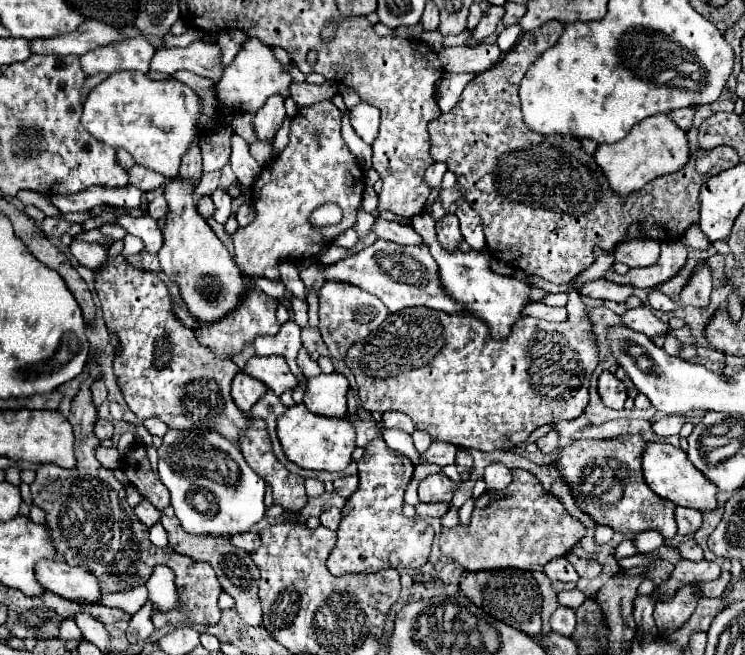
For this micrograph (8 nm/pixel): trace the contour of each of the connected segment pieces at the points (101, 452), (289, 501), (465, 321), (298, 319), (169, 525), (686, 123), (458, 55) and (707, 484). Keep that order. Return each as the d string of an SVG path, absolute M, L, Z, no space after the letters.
M97 447L97 459L107 467L107 469L119 469L121 467L121 453L115 447Z
M253 419L249 431L241 437L241 445L239 445L239 447L241 447L243 455L245 455L245 461L251 465L251 469L253 469L261 479L265 479L267 485L271 485L271 489L273 489L273 501L275 501L275 503L281 501L281 505L283 505L287 511L291 511L291 513L299 511L299 509L305 505L305 501L307 501L307 493L305 493L305 485L303 485L305 479L303 479L303 477L297 477L297 475L293 475L293 473L289 473L289 471L275 459L275 455L273 455L273 451L271 451L271 441L269 441L267 429L265 429L265 421Z
M617 243L611 251L595 249L595 263L568 284L570 306L566 307L568 318L565 323L521 317L505 341L491 339L487 325L465 313L449 315L435 309L415 307L391 313L381 323L381 329L375 329L369 337L353 345L345 357L345 363L353 371L359 385L363 409L407 413L413 419L415 429L425 429L431 433L433 441L445 441L479 451L511 449L523 443L531 431L541 425L551 425L557 419L579 417L589 401L589 377L599 359L595 343L589 335L591 325L587 321L587 311L577 289L593 281L593 275L603 275L605 269L613 265L619 245L621 243Z
M291 297L291 305L293 305L293 321L301 329L307 327L307 301L305 299L297 299L297 297Z
M163 515L161 517L161 525L165 527L165 531L169 533L169 545L181 553L181 555L189 555L197 561L207 561L215 573L217 573L217 579L223 587L223 591L227 591L233 599L235 599L235 611L239 613L239 617L253 625L253 627L259 627L261 625L261 603L259 603L259 597L257 597L257 585L259 585L259 569L257 565L253 565L253 559L247 551L243 549L237 549L231 545L229 539L225 537L205 537L205 535L191 535L191 533L185 533L179 525L179 521L175 517L167 517Z
M673 109L673 111L667 113L667 117L675 125L679 125L683 131L687 131L691 127L691 123L693 123L693 109Z
M489 43L475 47L443 47L439 53L439 61L447 73L481 73L497 63L499 57L499 47Z
M647 443L643 453L643 475L647 485L663 499L673 501L675 505L693 507L701 511L711 511L717 507L717 487L693 469L693 463L687 459L687 453L669 445L669 443Z

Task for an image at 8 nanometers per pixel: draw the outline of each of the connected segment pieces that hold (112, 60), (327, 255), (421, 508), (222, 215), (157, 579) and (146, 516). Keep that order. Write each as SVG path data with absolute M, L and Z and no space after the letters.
M143 35L135 39L125 39L119 43L109 43L89 53L81 55L81 69L87 75L95 73L115 73L127 69L139 69L143 73L149 71L149 61L155 55L157 47L153 47Z
M329 245L323 253L321 253L321 261L323 263L337 263L339 259L347 257L347 255L353 255L355 251L353 249L343 249L343 247L337 247L337 245Z
M419 503L415 509L419 517L443 517L449 509L449 503Z
M217 189L217 191L211 195L211 199L213 199L213 203L215 203L215 215L213 215L213 217L215 217L219 223L225 223L227 217L231 215L233 197L231 197L227 191Z
M155 565L151 577L145 583L149 591L149 601L153 601L153 607L157 611L167 613L169 609L177 609L177 583L175 573L167 565Z
M143 499L141 505L137 505L133 511L135 511L135 515L139 517L139 521L145 523L147 527L151 527L153 523L157 523L159 517L161 517L161 511L155 509L153 505L149 505L149 501L145 501L145 499Z

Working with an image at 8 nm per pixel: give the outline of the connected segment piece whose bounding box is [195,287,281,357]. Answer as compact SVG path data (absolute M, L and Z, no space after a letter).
M251 287L245 293L245 299L241 301L239 309L235 309L233 313L229 313L229 317L225 317L223 321L211 323L211 325L201 325L199 329L195 329L199 341L207 347L211 347L219 357L227 357L227 355L235 355L237 351L243 349L245 343L251 343L253 337L257 335L275 335L281 327L281 323L275 317L277 311L277 299L265 295L261 289Z

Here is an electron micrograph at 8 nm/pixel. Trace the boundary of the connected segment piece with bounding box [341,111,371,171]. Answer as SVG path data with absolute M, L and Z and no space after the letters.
M349 111L343 113L341 123L343 123L343 139L345 139L347 147L353 151L353 155L359 159L359 163L361 163L361 167L363 167L365 171L371 169L371 145L363 143L363 141L357 137L357 133L353 133L353 127L351 127L351 121L349 121Z

